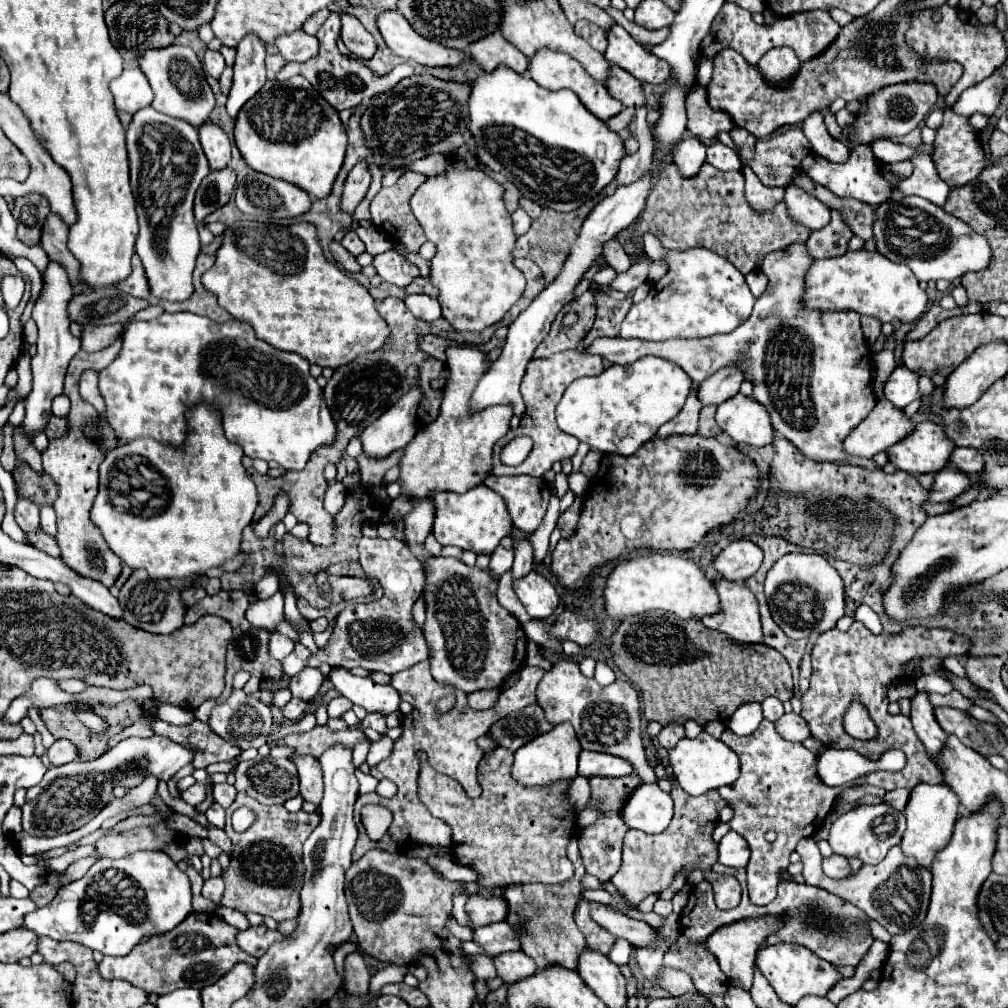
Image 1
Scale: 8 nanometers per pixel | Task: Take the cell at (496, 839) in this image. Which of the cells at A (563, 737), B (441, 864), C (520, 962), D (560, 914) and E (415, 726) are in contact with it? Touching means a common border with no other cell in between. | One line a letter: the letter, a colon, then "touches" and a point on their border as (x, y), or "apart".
A: touches (526, 785)
B: touches (470, 868)
C: apart
D: touches (544, 882)
E: touches (457, 780)

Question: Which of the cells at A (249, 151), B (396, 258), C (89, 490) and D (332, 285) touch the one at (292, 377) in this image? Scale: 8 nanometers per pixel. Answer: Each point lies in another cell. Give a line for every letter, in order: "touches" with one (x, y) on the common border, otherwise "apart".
A: apart
B: apart
C: touches (116, 357)
D: touches (270, 344)

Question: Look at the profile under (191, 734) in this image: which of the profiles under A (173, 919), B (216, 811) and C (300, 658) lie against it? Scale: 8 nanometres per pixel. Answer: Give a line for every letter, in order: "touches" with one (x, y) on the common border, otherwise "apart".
A: apart
B: apart
C: apart

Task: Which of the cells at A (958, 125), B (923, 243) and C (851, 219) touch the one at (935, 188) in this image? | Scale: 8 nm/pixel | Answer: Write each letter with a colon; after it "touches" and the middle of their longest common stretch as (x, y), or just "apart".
A: touches (938, 174)
B: touches (921, 197)
C: apart

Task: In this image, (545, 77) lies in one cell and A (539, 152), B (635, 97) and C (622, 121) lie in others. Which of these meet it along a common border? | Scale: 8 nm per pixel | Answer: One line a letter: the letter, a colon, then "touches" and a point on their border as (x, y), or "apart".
A: touches (572, 92)
B: touches (613, 96)
C: touches (614, 115)

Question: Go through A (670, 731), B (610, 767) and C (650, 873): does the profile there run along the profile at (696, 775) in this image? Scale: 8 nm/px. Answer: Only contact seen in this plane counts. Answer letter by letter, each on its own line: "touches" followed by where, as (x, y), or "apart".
A: touches (676, 743)
B: apart
C: touches (689, 792)

